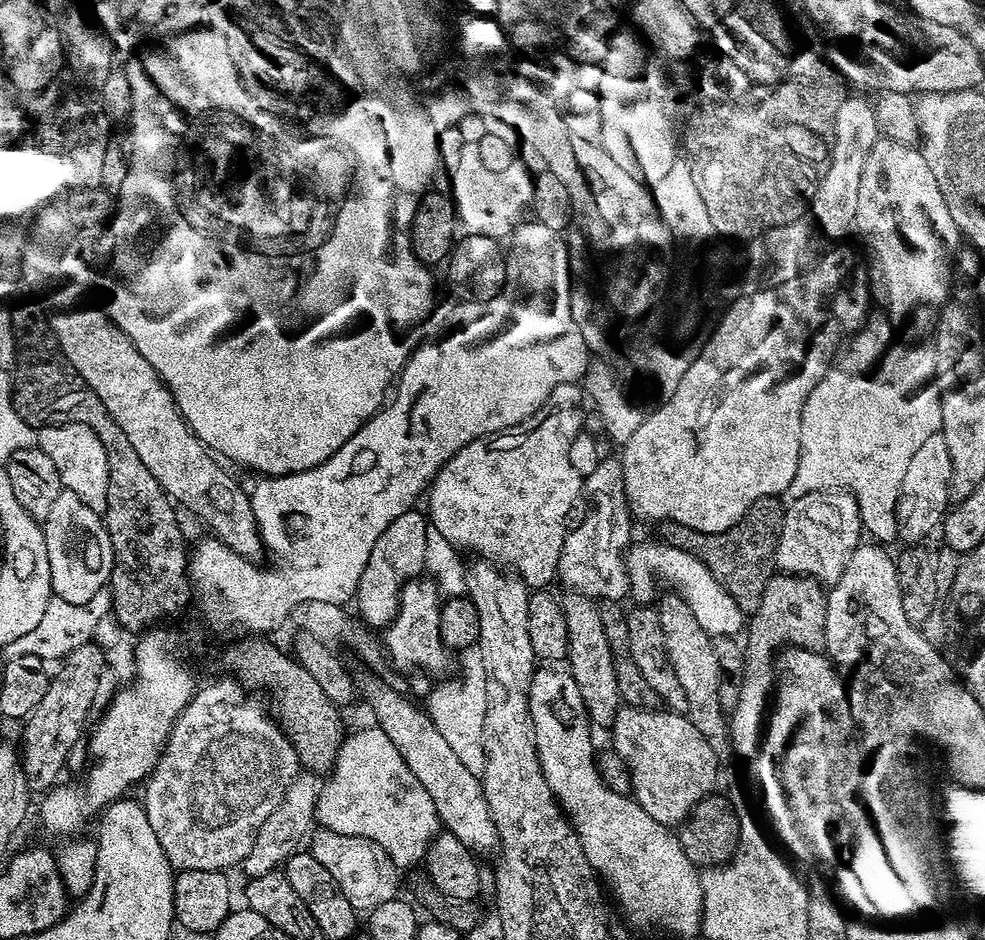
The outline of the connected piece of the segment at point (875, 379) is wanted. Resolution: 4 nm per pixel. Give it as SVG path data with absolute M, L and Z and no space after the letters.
M869 315L863 328L847 341L846 347L839 353L838 359L828 369L828 373L810 390L806 398L806 406L802 410L802 438L800 439L800 453L798 454L798 471L800 471L800 496L808 492L821 490L847 490L852 493L856 505L860 511L860 523L863 531L868 532L873 541L885 542L884 540L897 539L896 507L898 506L902 478L905 475L906 466L914 455L914 450L925 442L926 438L940 431L942 422L942 406L940 405L940 392L936 388L936 367L934 366L934 354L931 347L915 348L912 344L895 344L892 341L893 321L887 315Z

